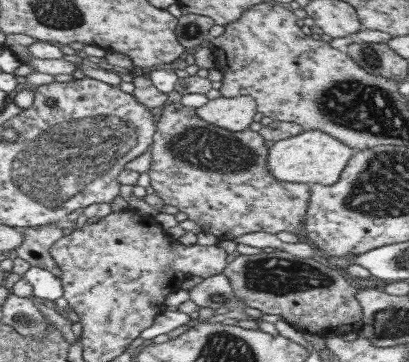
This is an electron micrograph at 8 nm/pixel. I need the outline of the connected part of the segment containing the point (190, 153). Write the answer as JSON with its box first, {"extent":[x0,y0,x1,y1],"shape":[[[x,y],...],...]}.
{"extent":[147,102,311,240],"shape":[[[181,102],[172,103],[164,107],[159,121],[156,122],[153,143],[151,143],[149,149],[151,152],[151,165],[147,173],[150,178],[150,186],[155,190],[157,196],[159,196],[159,198],[161,198],[167,205],[177,207],[179,212],[187,214],[189,220],[201,226],[203,232],[214,234],[220,240],[233,240],[235,237],[241,237],[241,235],[260,231],[270,234],[278,234],[284,231],[287,233],[299,234],[304,230],[309,201],[311,198],[311,185],[305,183],[287,183],[275,179],[273,174],[271,174],[271,170],[269,170],[267,163],[268,149],[265,146],[265,140],[266,139],[263,138],[259,132],[252,131],[250,128],[240,132],[232,132],[209,122],[205,122],[205,120],[199,118],[199,116],[197,116],[196,107],[187,107],[181,104]]]}

